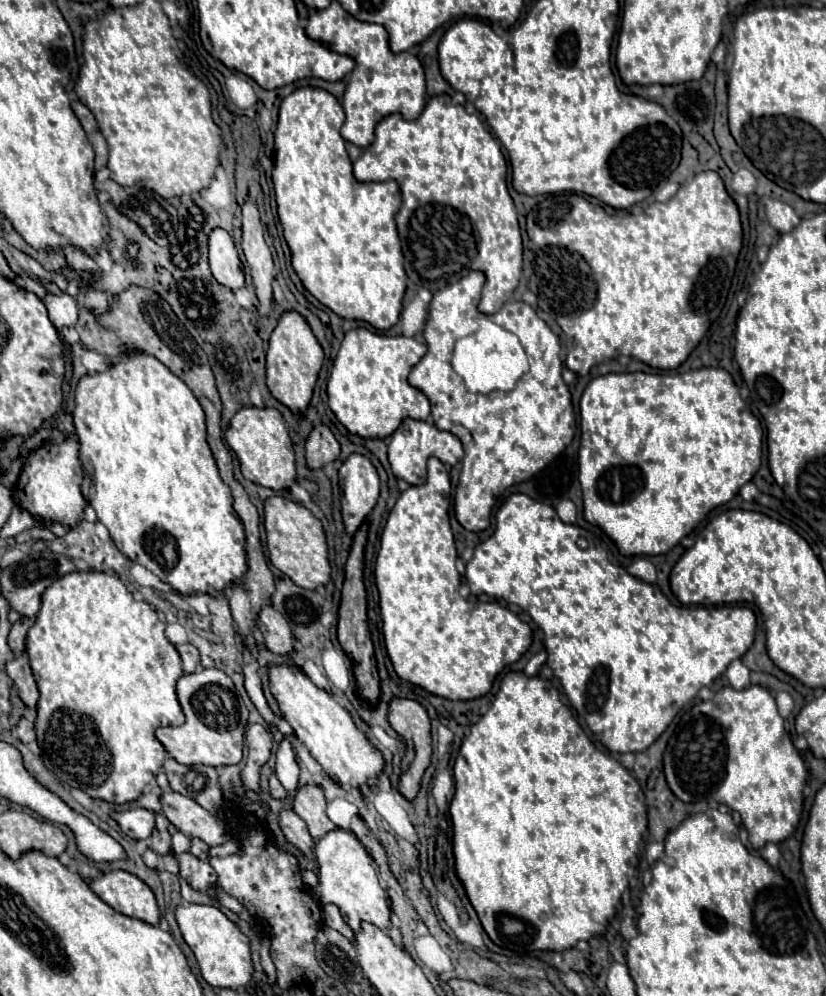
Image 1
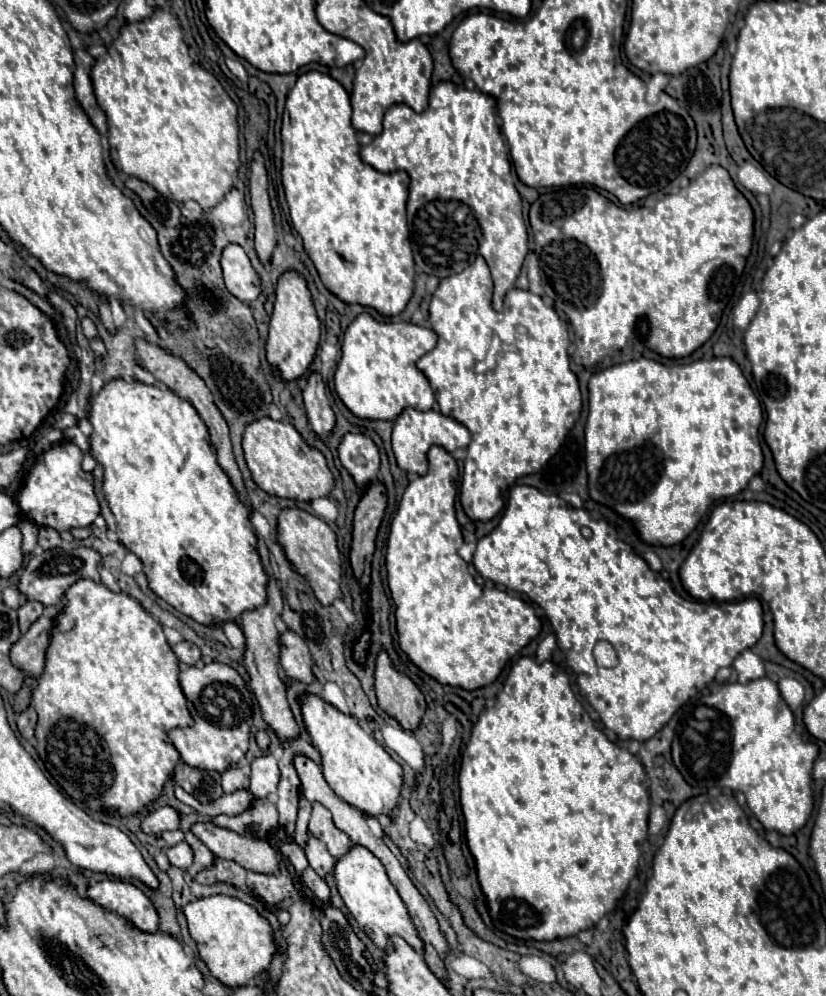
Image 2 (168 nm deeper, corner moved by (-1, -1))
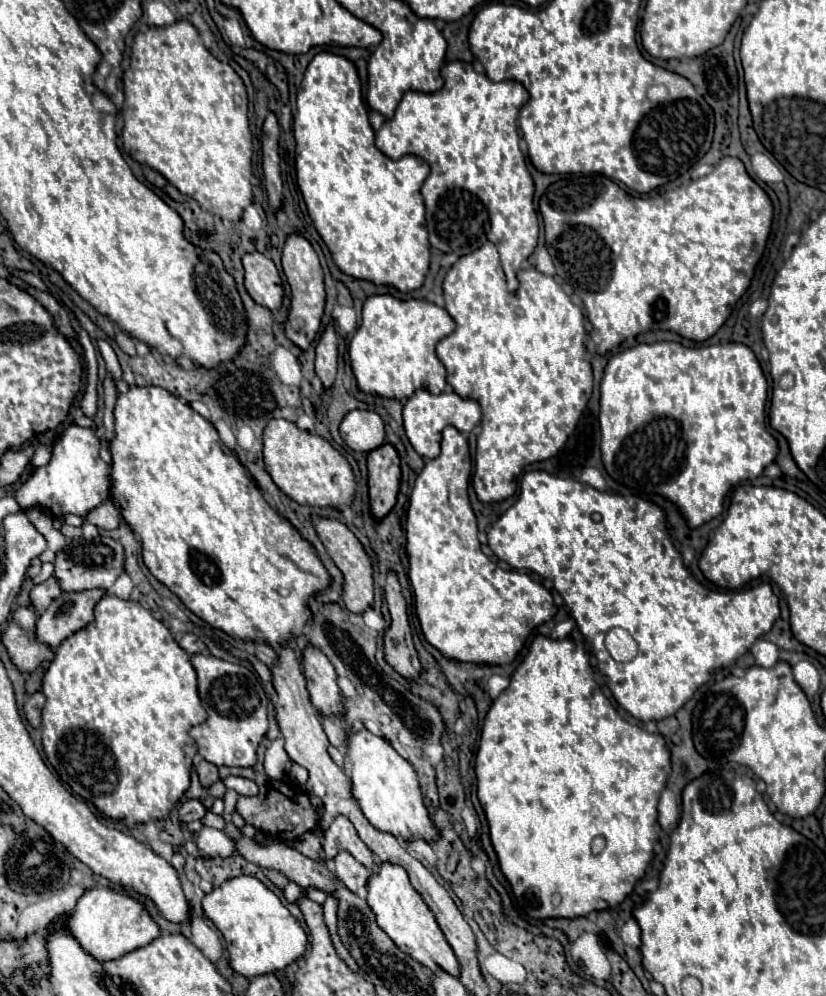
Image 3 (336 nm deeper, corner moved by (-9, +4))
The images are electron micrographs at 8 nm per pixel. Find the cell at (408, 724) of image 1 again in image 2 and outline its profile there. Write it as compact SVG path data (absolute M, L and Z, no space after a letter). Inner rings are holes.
M380 650L376 656L374 678L378 702L386 710L386 714L396 718L404 728L416 730L426 710L424 696L408 676L392 666L386 650Z

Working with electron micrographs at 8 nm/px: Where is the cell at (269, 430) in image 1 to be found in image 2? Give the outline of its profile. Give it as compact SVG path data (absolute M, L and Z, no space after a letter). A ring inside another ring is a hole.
M262 418L250 424L244 432L244 456L254 482L270 496L290 498L298 502L312 502L324 498L334 488L334 476L320 450L306 444L290 422L276 422Z

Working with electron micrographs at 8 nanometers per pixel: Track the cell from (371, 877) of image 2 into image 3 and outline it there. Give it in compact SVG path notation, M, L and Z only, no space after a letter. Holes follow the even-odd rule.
M386 861L380 863L378 871L372 871L366 881L366 901L376 915L378 927L396 943L396 947L400 951L404 951L406 955L420 961L422 965L426 965L432 971L436 967L442 967L446 973L458 977L460 967L458 967L452 947L446 943L432 911L426 907L422 897L410 885L408 875L402 867L398 867L394 863L386 863Z

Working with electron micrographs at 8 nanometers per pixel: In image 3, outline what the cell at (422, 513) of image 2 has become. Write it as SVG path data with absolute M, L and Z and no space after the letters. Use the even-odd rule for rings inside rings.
M446 427L442 431L440 455L432 461L426 461L422 473L416 477L410 495L406 513L406 555L410 563L408 579L414 589L420 629L432 647L436 647L444 657L452 661L476 665L508 665L524 647L528 635L538 625L552 619L554 603L550 591L542 583L536 583L528 573L506 573L480 551L476 517L468 501L470 471L472 461L466 439L454 427Z

